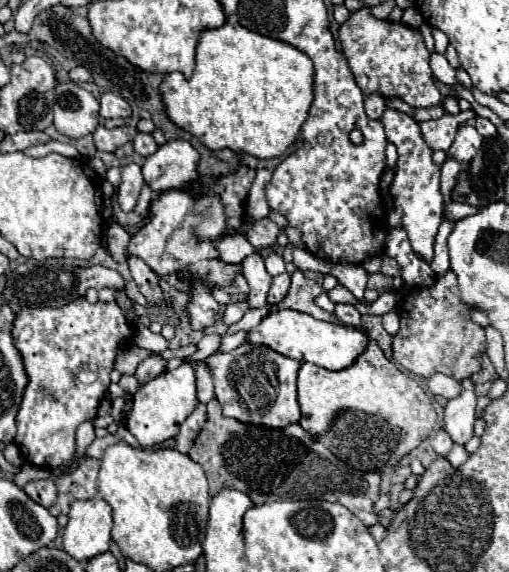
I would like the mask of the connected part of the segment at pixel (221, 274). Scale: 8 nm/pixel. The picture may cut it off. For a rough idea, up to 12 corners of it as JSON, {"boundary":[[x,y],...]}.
{"boundary":[[158,194],[126,256],[156,274],[192,278],[194,330],[220,318],[208,284],[240,264],[218,258],[226,230],[220,198]]}

